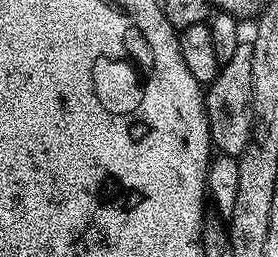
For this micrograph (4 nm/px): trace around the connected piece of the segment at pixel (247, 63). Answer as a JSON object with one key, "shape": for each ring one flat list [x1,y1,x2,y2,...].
{"shape":[[241,42,233,50,233,58,221,65,215,81,205,88,207,121,211,143,224,156,242,156,251,141,251,128,255,125,253,106,253,43]]}

